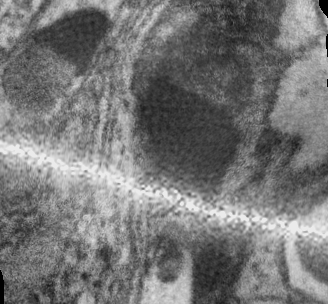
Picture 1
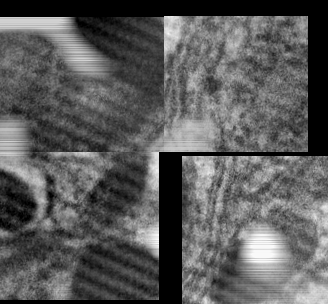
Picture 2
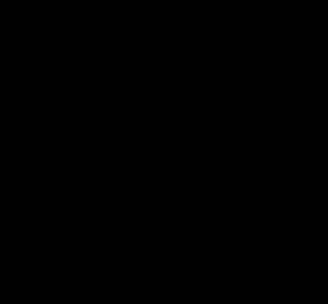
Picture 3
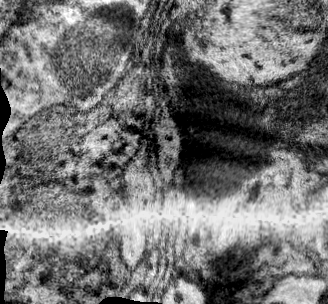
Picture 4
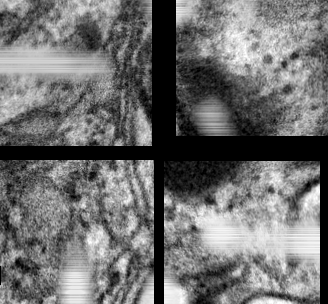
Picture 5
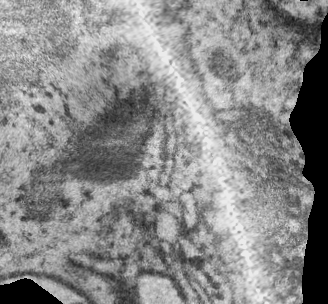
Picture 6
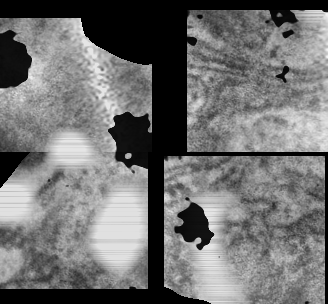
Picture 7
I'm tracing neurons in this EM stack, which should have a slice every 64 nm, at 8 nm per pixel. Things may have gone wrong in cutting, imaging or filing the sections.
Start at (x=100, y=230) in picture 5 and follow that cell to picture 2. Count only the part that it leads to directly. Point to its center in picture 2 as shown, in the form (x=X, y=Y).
(x=234, y=45)

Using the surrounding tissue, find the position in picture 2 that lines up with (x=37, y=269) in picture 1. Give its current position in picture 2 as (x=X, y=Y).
(x=284, y=77)

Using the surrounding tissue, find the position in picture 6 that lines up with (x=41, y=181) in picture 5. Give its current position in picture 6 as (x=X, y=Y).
(x=264, y=196)

